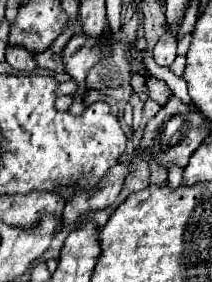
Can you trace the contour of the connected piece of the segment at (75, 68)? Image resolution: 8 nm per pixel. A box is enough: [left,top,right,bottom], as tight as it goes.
[63,32,109,114]

